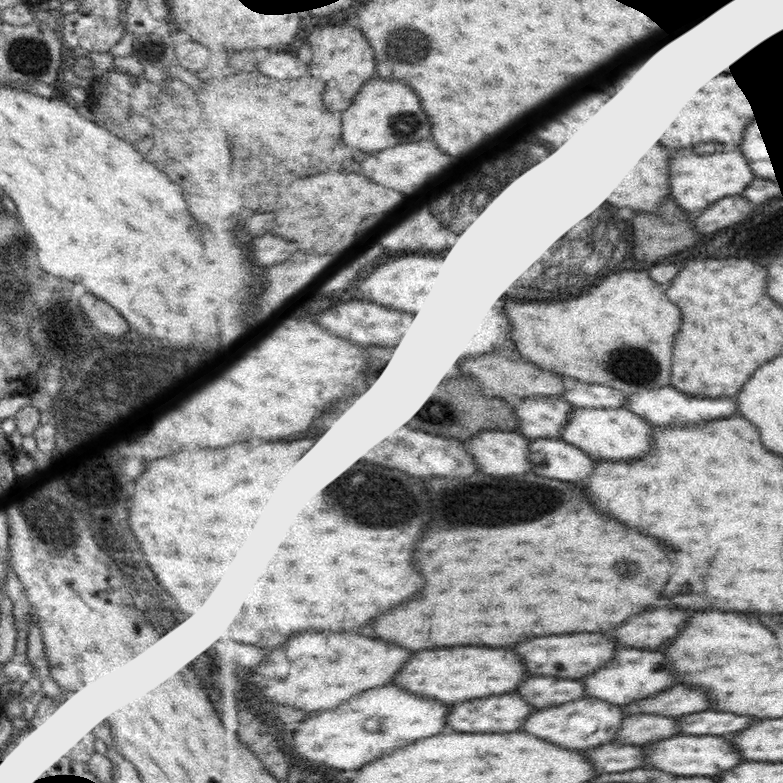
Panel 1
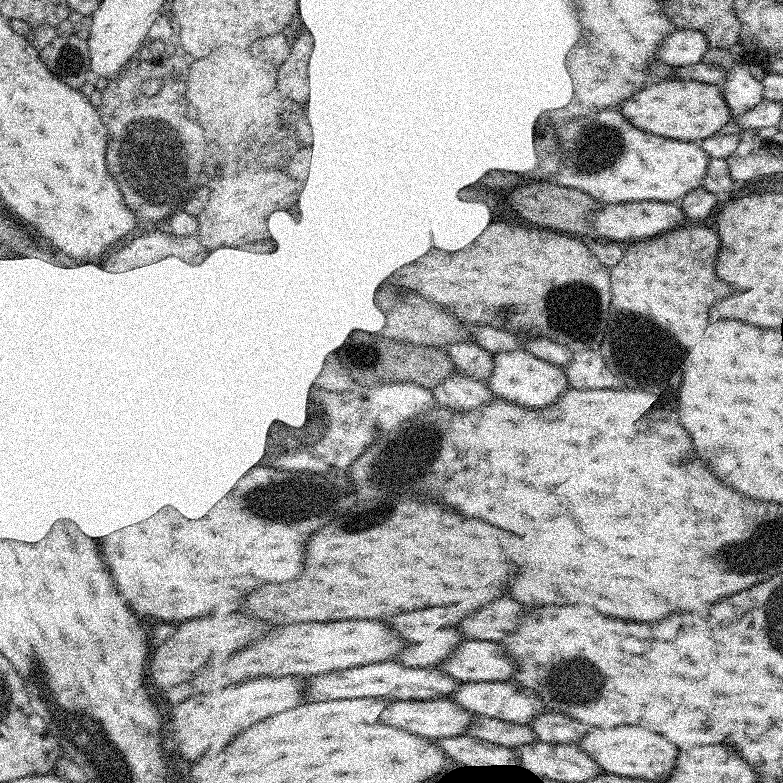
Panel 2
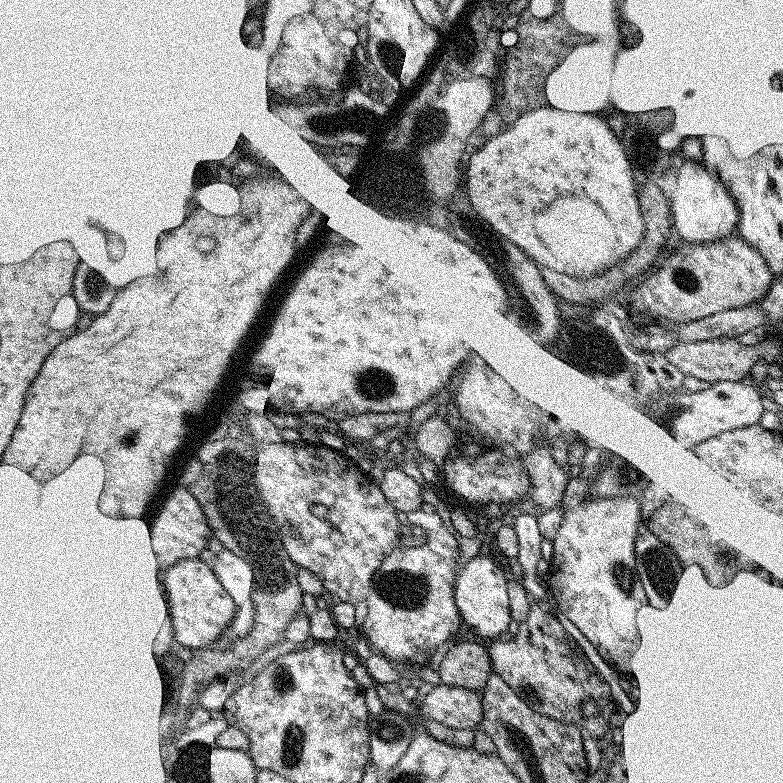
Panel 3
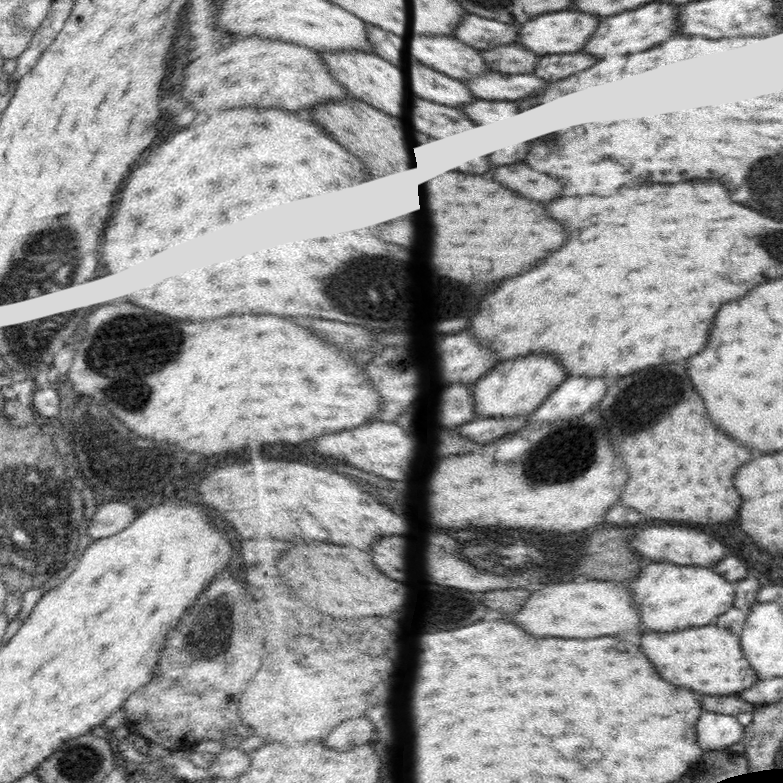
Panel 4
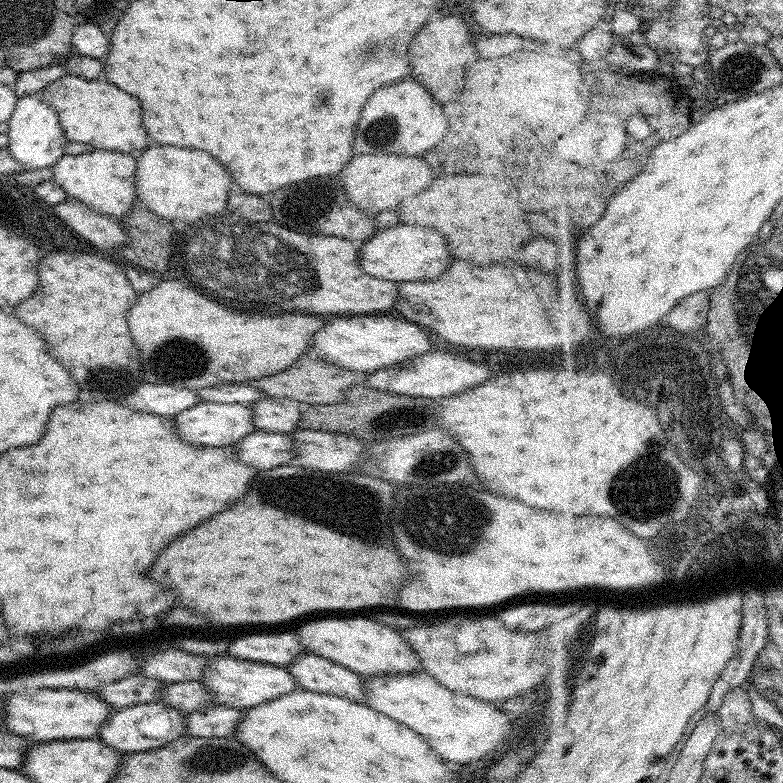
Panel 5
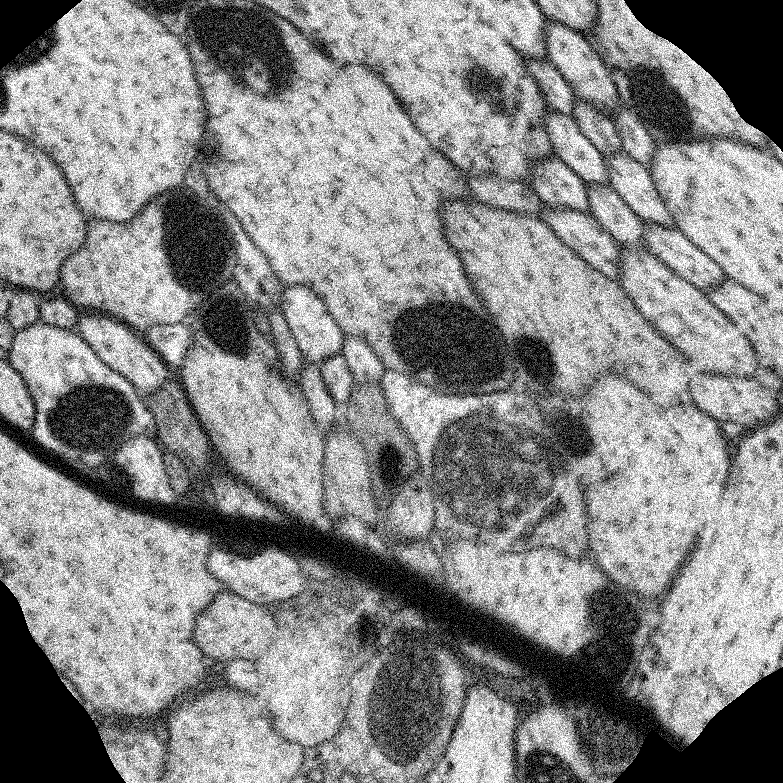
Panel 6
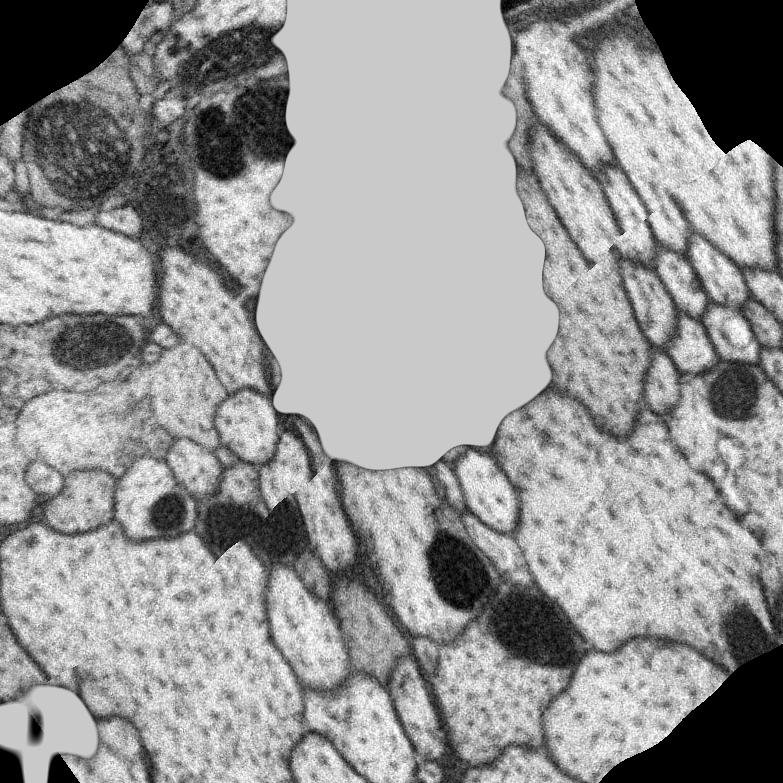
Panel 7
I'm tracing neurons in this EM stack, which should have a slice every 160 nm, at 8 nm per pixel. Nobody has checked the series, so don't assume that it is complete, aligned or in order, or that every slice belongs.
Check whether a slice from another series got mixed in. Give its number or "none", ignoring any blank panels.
3

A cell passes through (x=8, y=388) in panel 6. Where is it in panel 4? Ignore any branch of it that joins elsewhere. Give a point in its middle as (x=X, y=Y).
(x=710, y=659)

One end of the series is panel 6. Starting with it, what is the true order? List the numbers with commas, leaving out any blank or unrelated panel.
6, 2, 7, 4, 5, 1

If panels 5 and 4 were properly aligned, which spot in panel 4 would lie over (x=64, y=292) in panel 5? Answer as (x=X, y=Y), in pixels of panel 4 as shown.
(x=715, y=472)

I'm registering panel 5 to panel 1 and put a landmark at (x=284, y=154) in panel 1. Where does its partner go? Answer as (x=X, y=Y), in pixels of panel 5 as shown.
(x=494, y=140)

